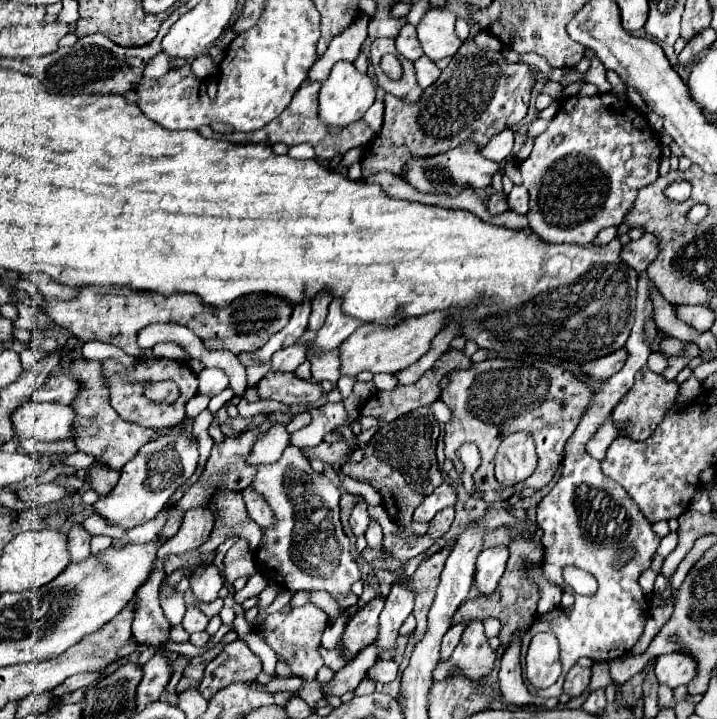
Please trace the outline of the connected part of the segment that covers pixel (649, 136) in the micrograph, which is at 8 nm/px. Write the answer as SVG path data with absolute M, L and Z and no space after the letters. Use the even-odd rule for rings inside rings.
M604 92L592 98L572 96L560 104L558 116L552 118L550 126L536 136L532 154L518 166L522 172L524 186L530 192L528 224L536 236L552 244L590 244L594 236L608 226L620 226L622 218L630 210L636 192L642 186L652 184L658 178L660 164L660 140L650 128L646 116L638 112L630 102L618 100L614 94ZM556 134L564 134L562 144L552 144Z

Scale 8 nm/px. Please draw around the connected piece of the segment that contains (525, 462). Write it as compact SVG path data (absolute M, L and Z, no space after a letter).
M510 434L496 454L496 478L513 486L532 475L538 464L534 442L530 434Z

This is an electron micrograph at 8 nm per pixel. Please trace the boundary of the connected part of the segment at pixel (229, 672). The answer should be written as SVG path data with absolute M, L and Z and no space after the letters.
M236 640L224 646L224 650L214 658L206 670L200 684L200 694L208 700L216 690L228 686L230 682L254 680L262 670L260 660L250 652L246 642Z

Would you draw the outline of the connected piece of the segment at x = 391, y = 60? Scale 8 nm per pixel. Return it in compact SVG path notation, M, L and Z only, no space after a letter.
M388 54L388 56L384 56L382 58L382 68L384 68L384 72L388 72L388 76L392 78L392 76L400 76L402 72L400 72L400 62L398 62L398 58L396 56L392 56L392 54Z

